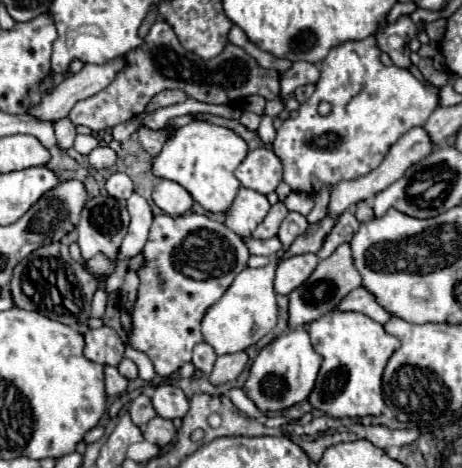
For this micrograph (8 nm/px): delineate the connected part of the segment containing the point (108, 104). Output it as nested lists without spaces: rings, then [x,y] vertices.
[[[157,20],[151,26],[143,44],[131,50],[125,56],[125,62],[127,66],[115,76],[115,80],[105,90],[87,100],[77,102],[71,108],[69,120],[75,126],[87,126],[93,132],[113,128],[141,114],[155,94],[169,88],[179,88],[187,92],[189,98],[209,104],[231,104],[251,94],[259,94],[265,100],[275,100],[279,96],[279,72],[261,68],[243,48],[227,44],[225,50],[215,56],[213,62],[203,62],[179,44],[173,28],[165,20]]]

